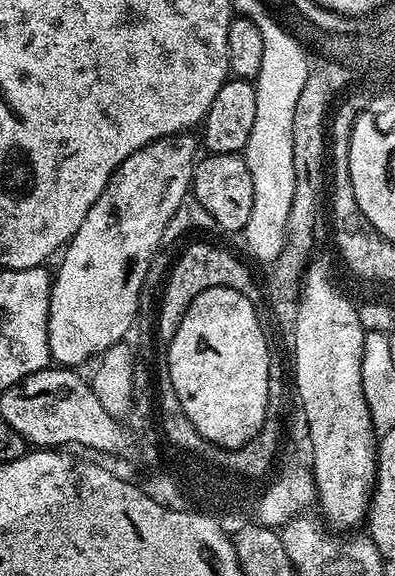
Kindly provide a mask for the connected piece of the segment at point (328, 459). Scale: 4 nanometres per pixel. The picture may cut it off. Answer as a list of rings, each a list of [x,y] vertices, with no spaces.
[[[312,263],[307,268],[305,275],[301,281],[302,288],[298,293],[299,313],[295,316],[293,329],[296,332],[296,354],[295,354],[295,377],[294,391],[297,393],[298,399],[303,399],[302,419],[305,421],[305,432],[311,435],[311,464],[310,471],[315,478],[315,494],[317,497],[317,508],[320,508],[322,519],[326,521],[332,529],[335,530],[355,530],[359,523],[366,521],[369,516],[371,506],[371,498],[375,490],[375,478],[377,475],[377,433],[373,422],[371,421],[371,411],[365,402],[365,390],[363,389],[363,342],[365,339],[365,331],[358,320],[358,307],[343,297],[343,292],[327,277],[327,268],[323,264]]]

